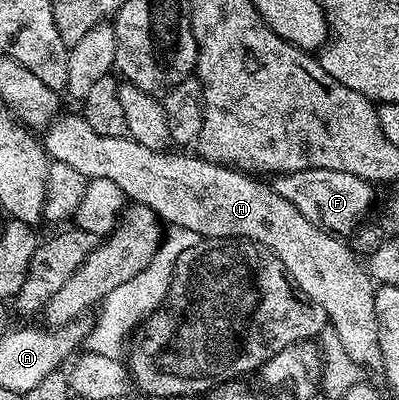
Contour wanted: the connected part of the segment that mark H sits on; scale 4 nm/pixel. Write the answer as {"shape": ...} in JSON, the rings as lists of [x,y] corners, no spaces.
{"shape":[[[67,114],[50,122],[44,131],[45,153],[52,161],[71,164],[87,180],[98,178],[119,184],[126,199],[151,207],[170,227],[191,228],[205,240],[239,238],[269,247],[272,254],[283,260],[293,285],[323,308],[328,325],[333,326],[342,341],[348,361],[380,371],[375,282],[368,269],[357,263],[358,255],[346,243],[345,247],[338,235],[315,228],[291,200],[283,200],[268,185],[260,186],[253,179],[256,177],[240,169],[222,169],[225,171],[221,174],[221,187],[213,194],[209,185],[217,178],[214,163],[200,156],[184,158],[181,154],[152,150],[131,137],[99,136],[99,132],[91,132],[84,116]]]}

